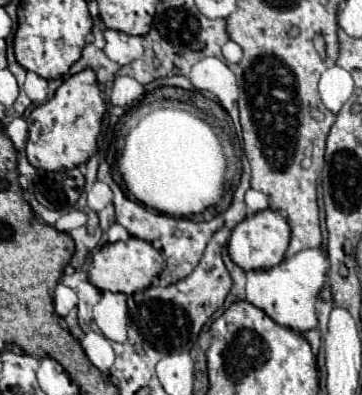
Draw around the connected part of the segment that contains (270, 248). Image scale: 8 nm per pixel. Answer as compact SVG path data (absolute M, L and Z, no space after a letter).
M267 208L267 210L261 210L253 216L241 220L233 228L227 250L229 250L229 256L233 258L233 262L237 266L241 266L243 270L267 270L267 268L277 266L285 258L285 250L289 246L289 236L291 236L289 224L281 216L281 212Z

